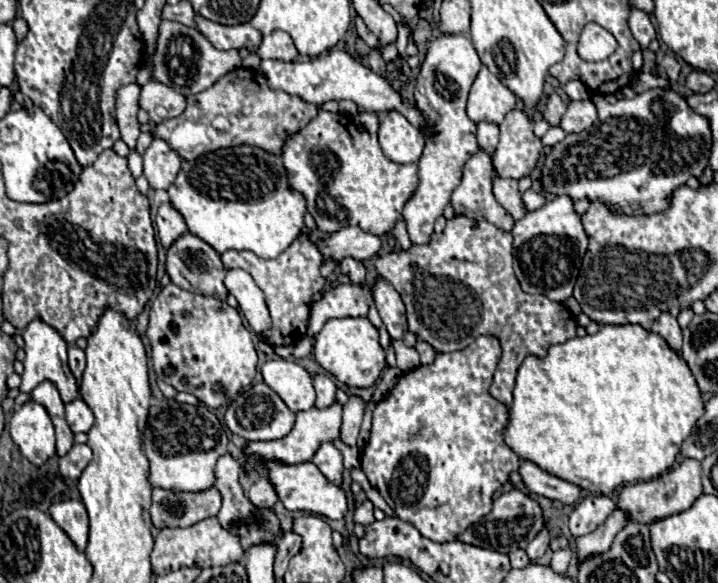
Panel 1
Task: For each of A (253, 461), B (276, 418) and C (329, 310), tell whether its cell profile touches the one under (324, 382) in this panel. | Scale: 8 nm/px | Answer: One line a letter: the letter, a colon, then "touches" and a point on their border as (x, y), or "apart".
A: touches (325, 407)
B: apart
C: apart

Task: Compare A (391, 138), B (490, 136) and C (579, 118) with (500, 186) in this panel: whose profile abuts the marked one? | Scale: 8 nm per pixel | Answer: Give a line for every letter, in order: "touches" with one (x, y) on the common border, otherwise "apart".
A: apart
B: apart
C: apart

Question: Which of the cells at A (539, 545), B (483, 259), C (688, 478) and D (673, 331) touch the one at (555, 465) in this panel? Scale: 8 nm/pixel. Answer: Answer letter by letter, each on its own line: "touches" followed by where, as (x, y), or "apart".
A: apart
B: touches (535, 357)
C: touches (644, 480)
D: touches (664, 341)

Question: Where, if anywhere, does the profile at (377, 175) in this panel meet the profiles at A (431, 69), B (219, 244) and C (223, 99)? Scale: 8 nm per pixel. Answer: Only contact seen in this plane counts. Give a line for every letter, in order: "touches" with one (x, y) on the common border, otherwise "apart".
A: touches (413, 194)
B: touches (291, 185)
C: touches (298, 131)

